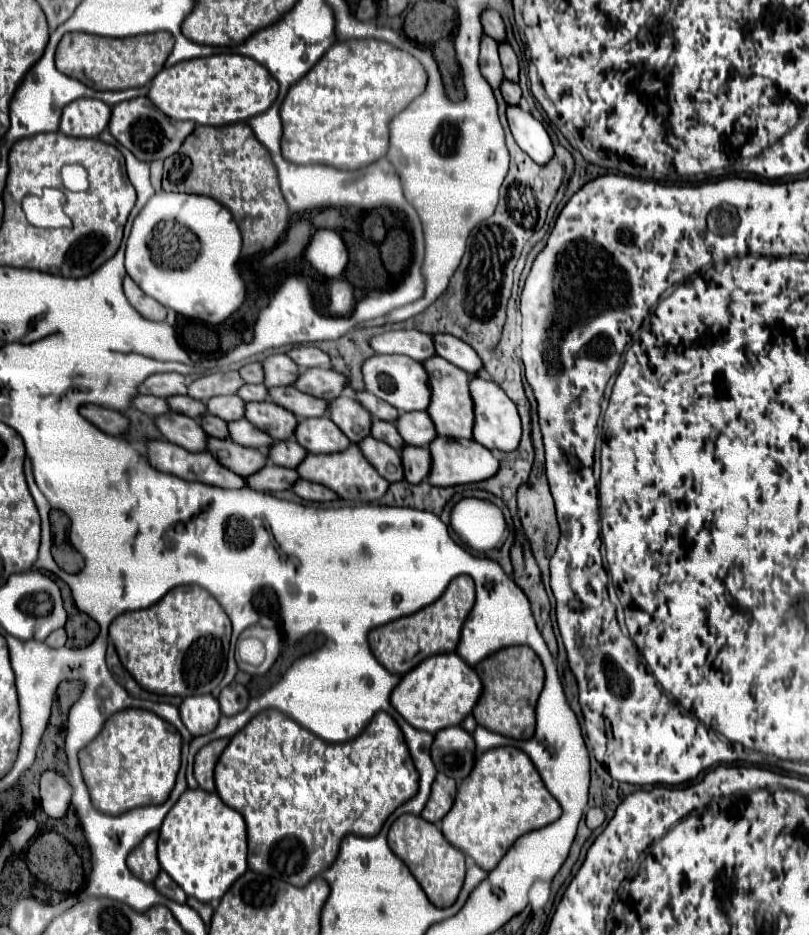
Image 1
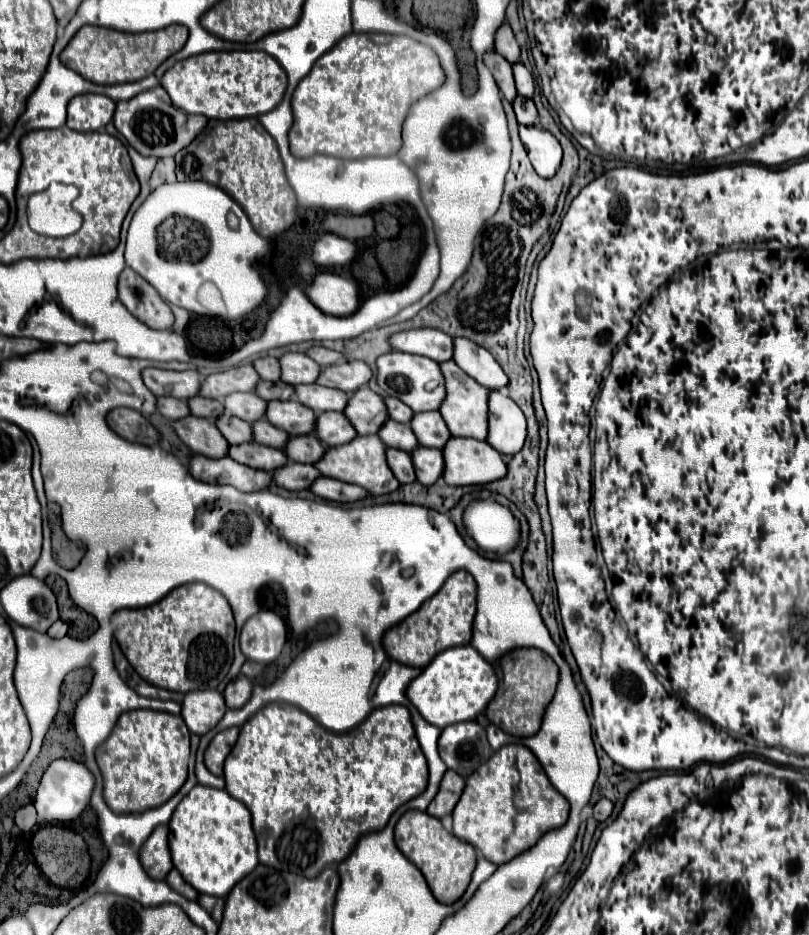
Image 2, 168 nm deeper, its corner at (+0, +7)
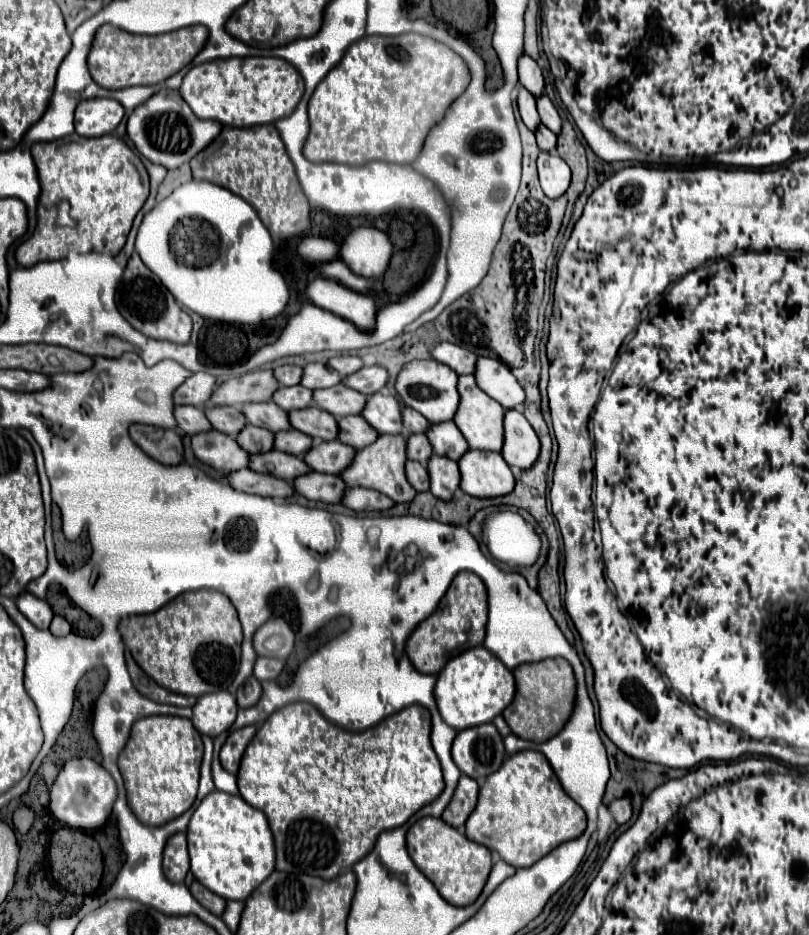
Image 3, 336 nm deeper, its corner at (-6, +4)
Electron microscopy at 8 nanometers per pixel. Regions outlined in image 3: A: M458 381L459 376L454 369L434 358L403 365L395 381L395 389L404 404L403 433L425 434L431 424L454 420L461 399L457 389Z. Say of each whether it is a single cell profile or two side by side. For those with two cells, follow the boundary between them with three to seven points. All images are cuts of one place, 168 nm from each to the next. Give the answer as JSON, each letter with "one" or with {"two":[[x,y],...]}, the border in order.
{"A":{"two":[[404,406],[410,406],[417,410],[430,424]]}}

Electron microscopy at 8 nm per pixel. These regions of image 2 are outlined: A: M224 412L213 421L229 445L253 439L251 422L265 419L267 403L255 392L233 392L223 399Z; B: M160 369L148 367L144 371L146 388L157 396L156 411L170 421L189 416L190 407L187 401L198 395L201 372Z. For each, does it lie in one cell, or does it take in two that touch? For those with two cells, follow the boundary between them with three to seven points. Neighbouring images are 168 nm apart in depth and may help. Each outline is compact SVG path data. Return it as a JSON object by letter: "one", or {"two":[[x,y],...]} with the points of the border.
{"A":{"two":[[224,411],[237,417],[250,423]]},"B":{"two":[[157,397],[172,395],[186,401]]}}

